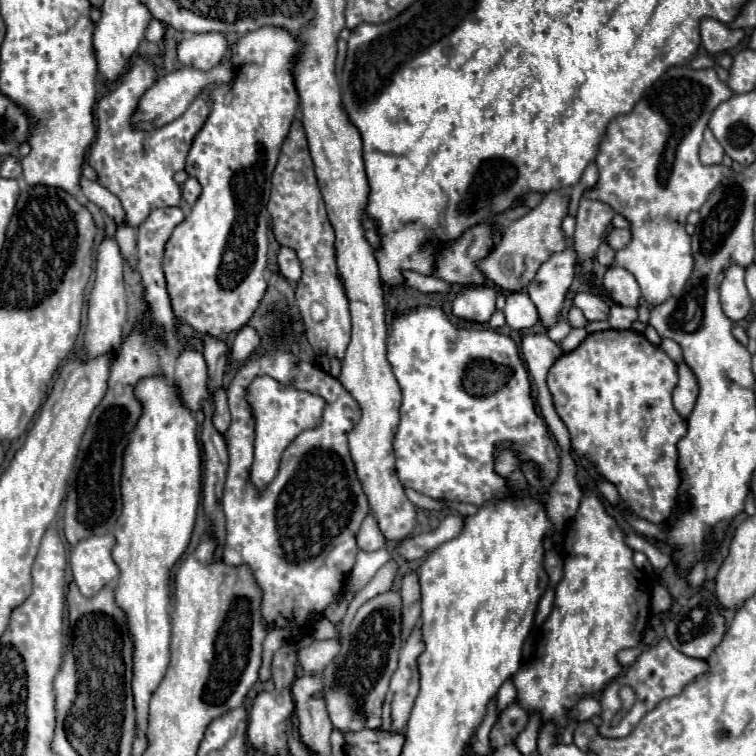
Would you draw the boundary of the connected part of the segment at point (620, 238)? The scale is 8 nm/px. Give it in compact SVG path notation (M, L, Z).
M612 228L612 230L608 230L608 234L606 234L606 244L608 244L610 248L614 248L614 250L620 250L620 248L624 248L624 246L628 244L630 238L632 238L630 230Z

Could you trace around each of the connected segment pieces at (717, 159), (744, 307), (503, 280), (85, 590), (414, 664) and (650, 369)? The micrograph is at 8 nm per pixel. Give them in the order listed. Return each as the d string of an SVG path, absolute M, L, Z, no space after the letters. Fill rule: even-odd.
M706 128L704 130L704 144L700 148L700 160L704 164L720 164L722 156L724 156L724 150L722 150L720 142L714 138L712 130Z
M732 264L724 270L724 280L720 284L722 310L730 320L742 320L752 308L752 298L744 286L744 268Z
M556 190L546 192L536 208L532 208L526 216L522 216L520 220L512 222L506 228L502 242L484 260L480 260L482 262L480 270L494 286L506 292L522 290L532 280L532 276L536 276L540 264L548 260L552 252L560 252L560 248L564 248L564 232L560 224L568 212L568 202L570 196L566 192L556 192Z
M112 534L90 536L74 546L70 556L70 566L74 582L78 584L84 596L94 596L108 582L114 582L120 576L116 562L112 560L112 546L116 538Z
M414 626L406 642L400 650L398 670L390 680L390 690L384 700L384 714L382 714L382 728L396 732L404 730L410 718L410 710L420 690L420 676L418 676L418 656L424 652L424 640L420 626Z
M604 330L588 338L570 354L560 356L548 372L548 388L562 422L566 424L572 448L592 478L604 476L616 484L624 506L640 518L662 524L676 506L682 474L678 470L676 442L686 434L686 418L672 406L672 390L678 382L676 364L668 354L636 330Z

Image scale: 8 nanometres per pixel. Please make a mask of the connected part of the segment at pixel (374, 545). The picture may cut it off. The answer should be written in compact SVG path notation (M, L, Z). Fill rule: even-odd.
M368 512L368 516L364 518L358 534L356 534L356 540L358 540L358 548L362 550L380 550L386 546L386 538L384 534L380 532L378 524L376 524L376 518L372 512Z

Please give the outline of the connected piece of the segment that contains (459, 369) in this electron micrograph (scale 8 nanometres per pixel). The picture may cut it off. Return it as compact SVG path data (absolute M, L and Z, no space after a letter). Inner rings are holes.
M416 306L416 308L410 308L406 312L396 312L394 314L394 320L390 324L390 336L388 336L388 362L394 370L394 376L400 384L400 390L402 390L402 406L400 406L400 424L398 424L398 432L396 432L396 440L394 440L394 452L396 452L396 472L398 472L398 478L404 486L408 488L414 488L416 492L420 494L426 494L430 498L436 498L436 500L450 500L450 502L468 502L468 504L474 504L474 506L482 506L484 502L488 502L490 498L498 496L498 494L508 494L508 486L506 486L506 480L496 476L494 472L494 450L498 446L512 446L520 458L524 460L524 472L526 472L526 478L530 482L532 488L548 488L556 476L558 476L558 454L556 454L556 448L554 448L554 442L552 442L552 436L548 432L548 426L544 426L544 420L536 414L536 408L534 408L534 400L532 400L532 390L530 390L530 378L528 378L528 370L520 358L520 350L516 346L516 342L502 334L502 332L496 332L492 328L472 328L472 330L466 330L466 328L458 328L454 326L448 316L444 314L442 308L438 306ZM530 460L534 460L534 464L540 466L540 474L536 476L534 468L530 466Z

